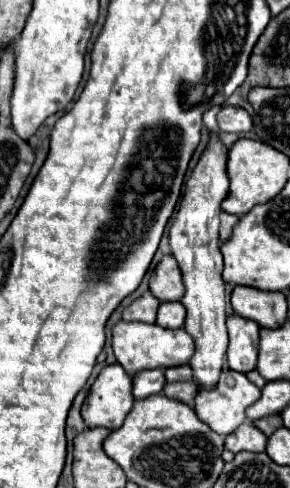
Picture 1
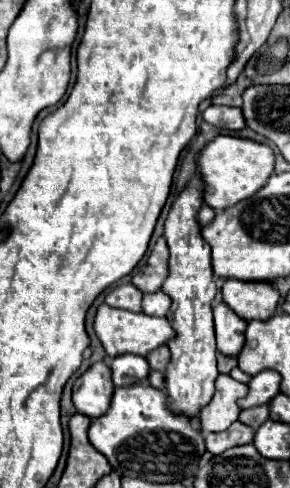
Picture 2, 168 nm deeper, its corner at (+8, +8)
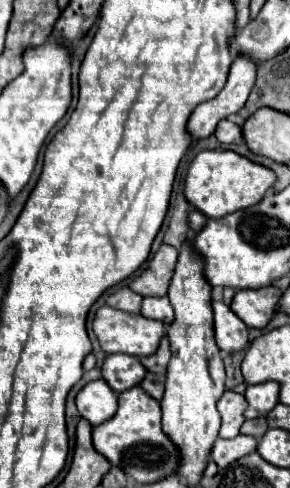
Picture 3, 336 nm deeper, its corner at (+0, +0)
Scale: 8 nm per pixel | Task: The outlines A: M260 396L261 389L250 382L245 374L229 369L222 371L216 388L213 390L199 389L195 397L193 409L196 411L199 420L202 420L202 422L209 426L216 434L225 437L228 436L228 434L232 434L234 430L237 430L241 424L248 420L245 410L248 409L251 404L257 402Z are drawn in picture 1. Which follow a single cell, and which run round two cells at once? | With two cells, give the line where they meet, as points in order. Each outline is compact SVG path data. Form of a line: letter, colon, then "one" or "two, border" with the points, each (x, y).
A: one

